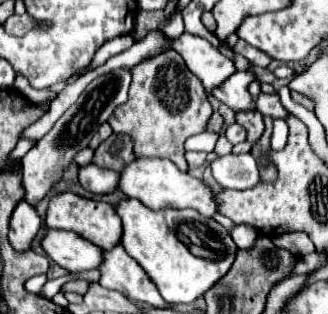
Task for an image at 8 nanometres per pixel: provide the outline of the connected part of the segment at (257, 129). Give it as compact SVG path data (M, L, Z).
M238 111L236 113L236 121L248 131L248 141L256 143L256 139L262 135L264 131L264 123L262 123L262 115L258 111Z

